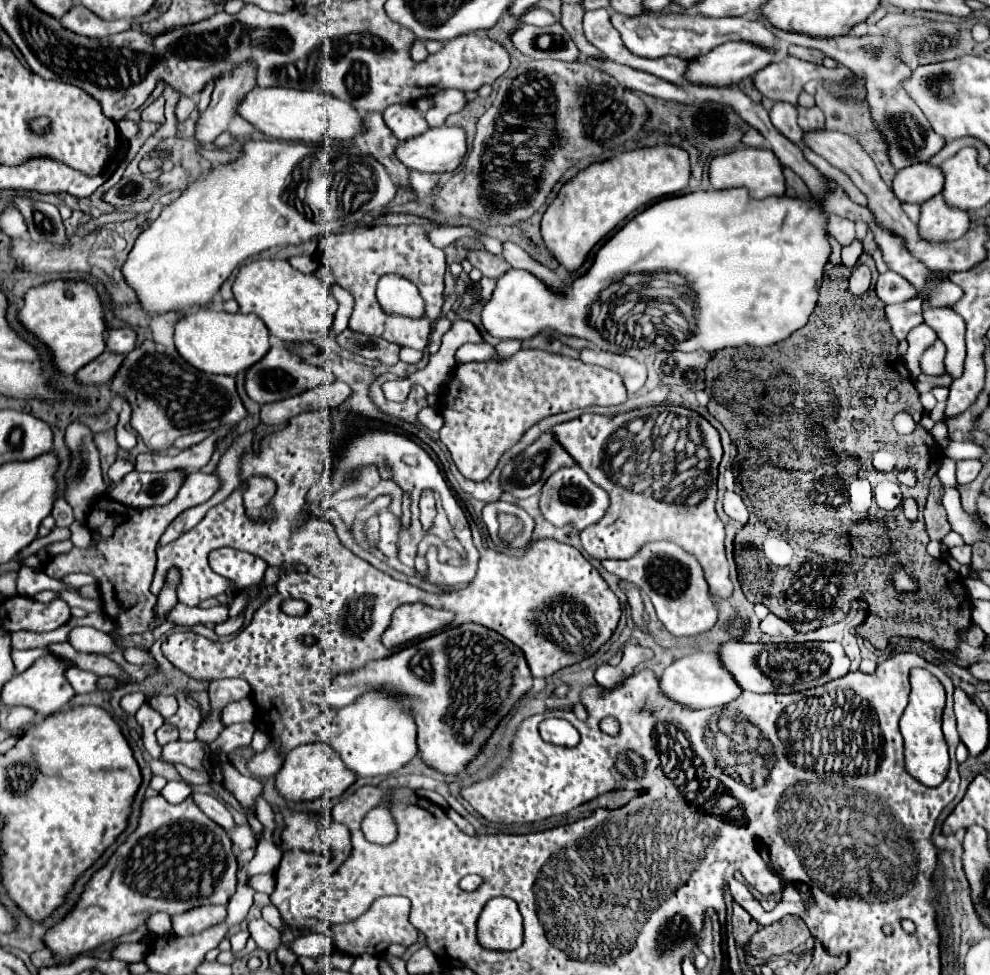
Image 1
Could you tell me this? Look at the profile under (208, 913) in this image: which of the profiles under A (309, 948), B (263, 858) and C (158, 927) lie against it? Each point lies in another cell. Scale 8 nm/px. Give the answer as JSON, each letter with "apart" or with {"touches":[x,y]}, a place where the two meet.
{"A":"apart","B":"apart","C":{"touches":[172,925]}}

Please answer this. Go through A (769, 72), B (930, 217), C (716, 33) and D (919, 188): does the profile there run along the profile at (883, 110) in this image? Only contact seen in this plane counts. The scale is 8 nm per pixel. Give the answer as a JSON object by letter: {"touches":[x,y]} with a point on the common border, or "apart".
{"A":{"touches":[848,68]},"B":"apart","C":{"touches":[772,33]},"D":{"touches":[913,163]}}

